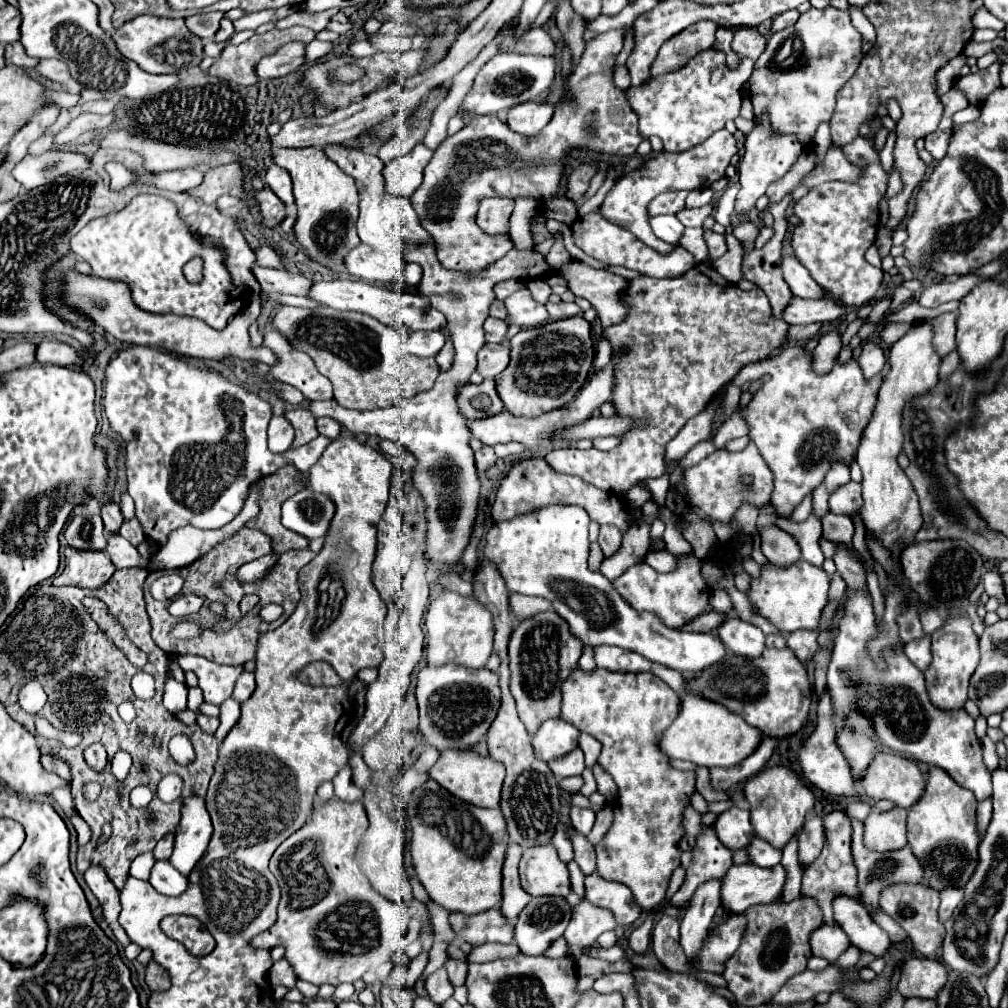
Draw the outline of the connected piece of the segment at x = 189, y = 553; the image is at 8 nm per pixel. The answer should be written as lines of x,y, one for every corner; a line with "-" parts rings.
251,488
251,494
241,510
241,514
227,526
219,528
219,530
199,530
199,528
177,528
169,534
167,544
163,544
163,548
159,548
159,552
151,558
149,564
157,564
163,570
175,570
175,568
183,568
191,562
195,562
197,558
201,558
203,554
207,554
207,550
211,550
215,544
223,542
223,538
227,534
235,534
235,530
241,530
247,522
247,518
253,518
257,514
257,496
255,488

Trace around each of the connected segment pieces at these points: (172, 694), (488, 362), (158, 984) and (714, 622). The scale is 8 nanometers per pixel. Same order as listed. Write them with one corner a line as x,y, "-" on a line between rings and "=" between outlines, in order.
167,676
167,680
165,680
163,706
173,714
187,708
187,686
177,682
173,676
=
485,344
477,354
477,372
483,378
495,378
509,364
509,344
=
151,960
145,968
147,976
145,976
145,982
149,984
149,988
155,992
155,990
167,990
171,986
171,980
169,980
169,974
167,970
163,970
163,966
159,966
155,960
=
709,610
709,612
701,614
699,618
695,618
695,622
689,622
689,626
683,626
681,630
693,630
693,632
711,632
711,630
715,630
717,626
721,626
721,622
723,622
725,618
727,618
725,614
715,612
715,610

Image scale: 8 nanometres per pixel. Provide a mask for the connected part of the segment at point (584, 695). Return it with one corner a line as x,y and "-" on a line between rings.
597,668
595,672
573,670
573,674
563,684
563,708
561,718
577,726
581,732
591,734
603,744
599,764
613,776
619,794
615,802
615,818
607,836
595,846
597,850
597,872
603,878
623,882
631,888
633,900
643,910
653,910
665,900
669,878
673,870
681,864
679,840
685,834
681,828
683,808
689,804
691,794
695,792
695,774
675,770
669,764
669,758
659,748
659,738
663,730
677,718
679,696
655,674
621,674

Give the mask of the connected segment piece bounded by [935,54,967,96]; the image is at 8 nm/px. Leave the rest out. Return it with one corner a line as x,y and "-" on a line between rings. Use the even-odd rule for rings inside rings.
961,54
961,56
955,56
953,60
947,62
947,66
939,68
939,72
935,74
935,84
937,84
937,96
943,96
945,92
949,92
949,88
955,84
955,80
959,78
959,70
963,68
967,56

